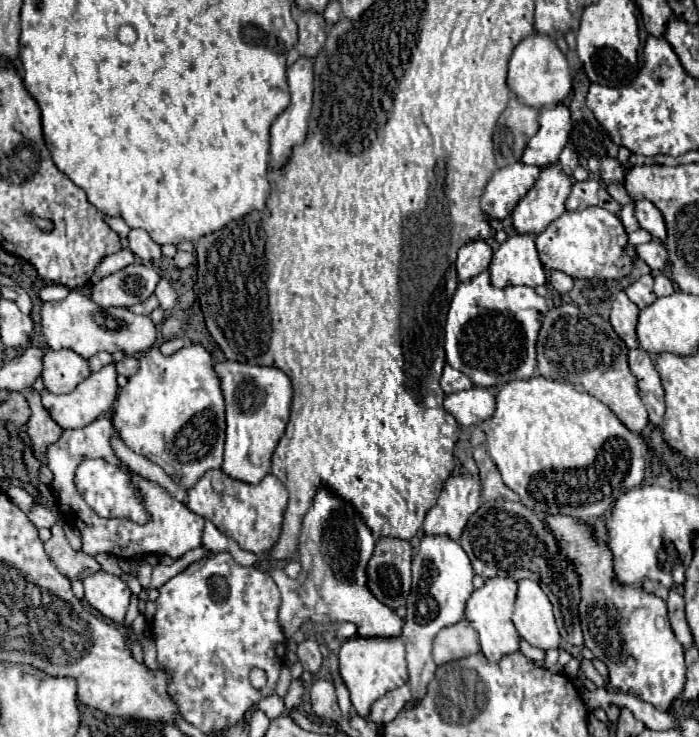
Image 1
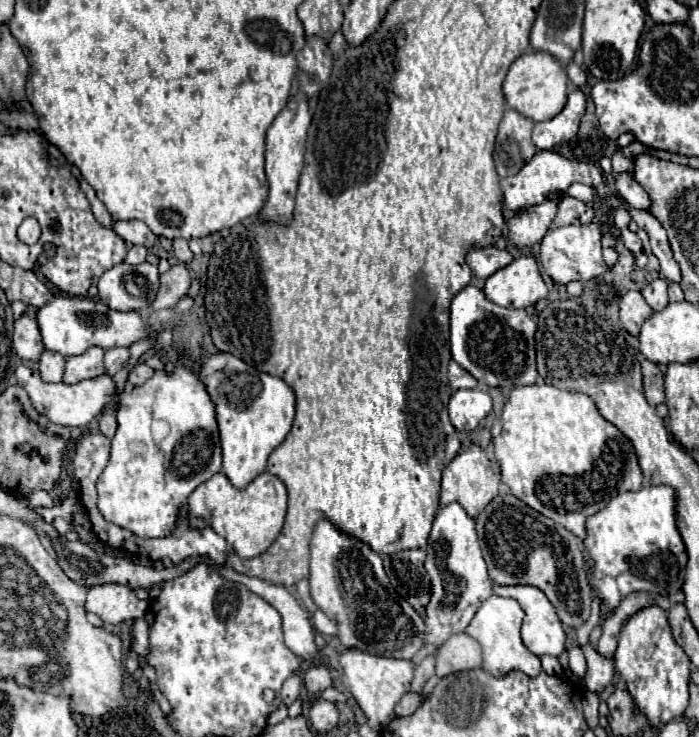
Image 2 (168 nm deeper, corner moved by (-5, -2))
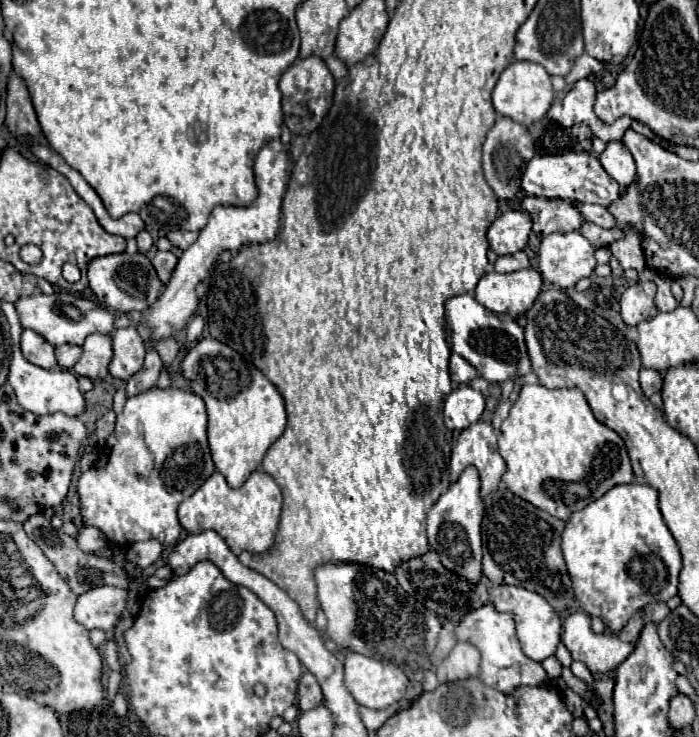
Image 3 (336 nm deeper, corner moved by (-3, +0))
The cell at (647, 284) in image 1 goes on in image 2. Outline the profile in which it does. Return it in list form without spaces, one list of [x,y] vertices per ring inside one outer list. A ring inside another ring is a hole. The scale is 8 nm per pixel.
[[[656,278],[648,286],[644,286],[642,294],[644,294],[646,302],[652,306],[652,310],[656,310],[656,312],[668,306],[668,282],[662,278]]]

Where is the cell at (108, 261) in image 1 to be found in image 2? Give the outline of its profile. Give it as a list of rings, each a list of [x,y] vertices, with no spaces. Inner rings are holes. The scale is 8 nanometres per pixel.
[[[132,246],[130,252],[128,252],[128,256],[126,256],[126,262],[130,262],[130,264],[144,262],[146,260],[146,254],[148,254],[146,246]]]

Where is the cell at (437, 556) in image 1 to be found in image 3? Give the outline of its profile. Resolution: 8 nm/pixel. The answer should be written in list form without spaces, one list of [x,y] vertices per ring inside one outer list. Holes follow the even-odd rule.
[[[466,468],[458,482],[450,484],[450,488],[438,498],[438,502],[428,512],[428,542],[430,548],[438,552],[440,562],[450,572],[456,572],[460,580],[478,584],[482,578],[482,524],[484,504],[480,498],[480,480],[476,468]]]

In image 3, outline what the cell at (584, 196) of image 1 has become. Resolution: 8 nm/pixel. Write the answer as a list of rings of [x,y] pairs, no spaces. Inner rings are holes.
[[[524,198],[522,208],[530,212],[534,220],[534,232],[544,238],[552,232],[578,230],[586,220],[574,202],[568,200],[546,200],[546,198]]]

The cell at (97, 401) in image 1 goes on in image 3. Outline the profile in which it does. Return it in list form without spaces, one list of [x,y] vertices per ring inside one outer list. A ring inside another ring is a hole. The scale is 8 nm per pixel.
[[[4,302],[2,310],[8,318],[10,324],[10,332],[12,332],[12,340],[14,340],[14,354],[12,354],[12,364],[10,364],[10,374],[8,374],[8,384],[14,388],[16,396],[18,396],[18,404],[32,412],[32,414],[56,414],[62,412],[66,416],[80,416],[86,410],[86,398],[78,388],[78,378],[74,376],[74,372],[70,370],[62,370],[62,368],[50,368],[44,370],[40,366],[30,364],[28,360],[24,360],[22,352],[20,352],[20,318],[16,316],[16,308],[14,304]]]

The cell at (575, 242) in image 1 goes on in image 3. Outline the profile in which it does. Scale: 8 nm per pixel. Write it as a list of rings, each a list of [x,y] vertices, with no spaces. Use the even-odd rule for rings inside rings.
[[[554,232],[548,234],[546,238],[542,238],[540,242],[540,250],[538,250],[538,270],[542,274],[544,280],[556,284],[558,288],[566,290],[566,288],[574,288],[574,284],[580,278],[586,278],[594,272],[596,268],[596,258],[594,258],[596,248],[592,248],[592,244],[580,236],[580,232]]]

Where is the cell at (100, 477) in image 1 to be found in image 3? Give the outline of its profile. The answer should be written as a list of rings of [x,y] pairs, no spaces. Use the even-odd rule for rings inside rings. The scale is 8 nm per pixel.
[[[152,386],[126,400],[104,452],[78,482],[82,522],[96,526],[114,544],[156,538],[170,550],[180,538],[178,504],[192,496],[216,470],[208,438],[204,400],[192,390]],[[154,460],[154,464],[152,464]]]

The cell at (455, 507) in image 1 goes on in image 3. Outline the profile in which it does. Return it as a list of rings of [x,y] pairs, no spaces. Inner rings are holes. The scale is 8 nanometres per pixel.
[[[476,422],[466,428],[460,436],[456,446],[452,448],[450,460],[450,482],[460,478],[464,468],[474,466],[480,474],[480,496],[488,496],[494,492],[506,472],[504,458],[498,454],[496,436],[490,422]]]

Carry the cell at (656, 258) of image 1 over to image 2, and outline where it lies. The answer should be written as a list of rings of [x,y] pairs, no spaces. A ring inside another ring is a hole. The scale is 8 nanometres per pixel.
[[[628,228],[616,230],[616,236],[618,236],[618,238],[624,242],[624,246],[626,246],[630,252],[638,254],[638,252],[642,250],[642,242],[640,242],[640,238],[638,238],[634,232],[630,232]]]

